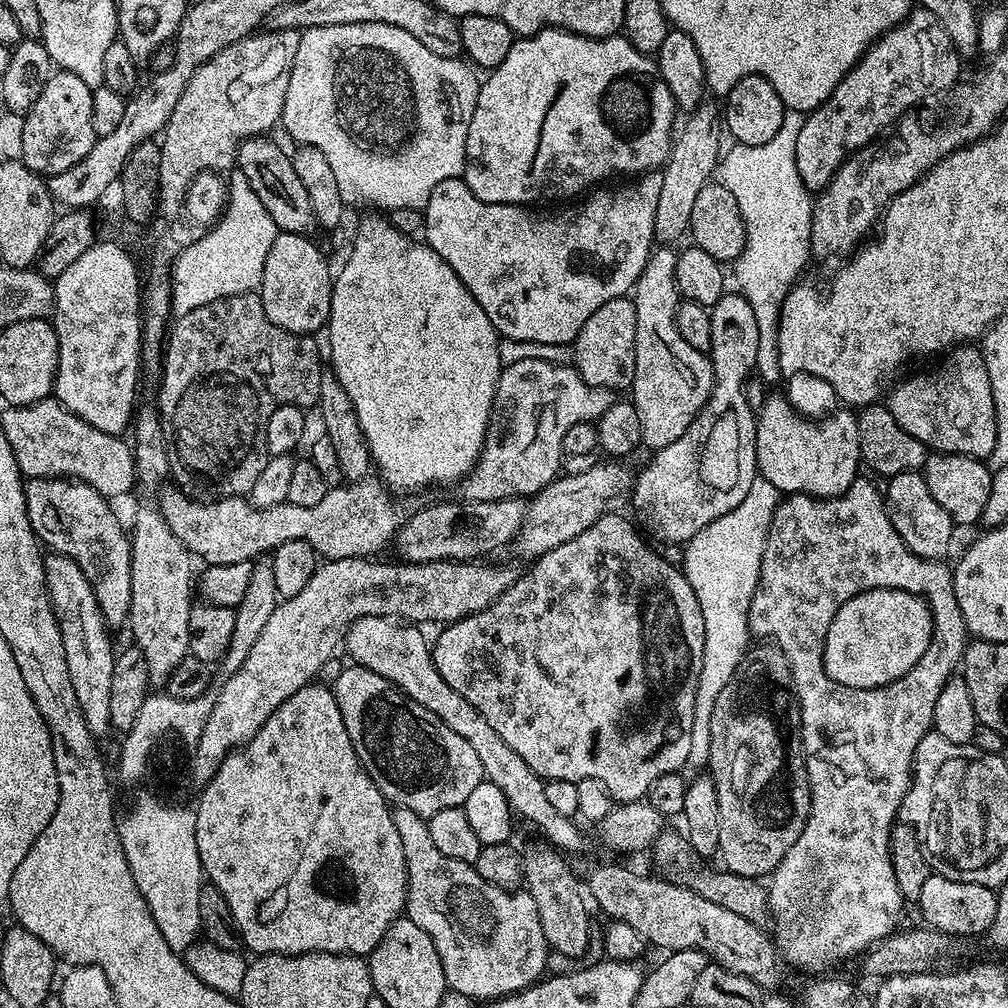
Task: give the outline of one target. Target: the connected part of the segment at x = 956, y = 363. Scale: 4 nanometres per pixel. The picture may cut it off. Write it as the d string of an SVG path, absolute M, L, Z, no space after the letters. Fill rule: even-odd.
M965 342L953 347L947 356L948 360L942 361L933 372L912 376L902 381L893 392L891 389L886 396L886 406L894 414L898 426L902 426L906 434L914 434L914 438L918 438L918 442L922 442L932 452L962 454L987 461L996 445L996 411L994 394L990 390L990 374L986 374L984 353L979 347Z

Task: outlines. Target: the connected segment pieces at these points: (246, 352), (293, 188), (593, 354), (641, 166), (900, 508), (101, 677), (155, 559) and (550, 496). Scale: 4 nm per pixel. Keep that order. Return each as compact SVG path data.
M255 291L243 292L242 294L234 294L233 296L223 296L218 298L214 302L210 302L206 306L198 306L198 310L190 310L190 314L185 316L179 316L175 319L176 325L171 325L170 331L166 336L166 347L162 352L162 371L164 373L160 376L160 404L158 403L159 419L163 421L164 430L167 433L167 439L170 441L171 447L174 449L175 455L178 457L180 455L180 460L189 468L192 472L197 472L200 476L205 476L212 484L220 484L220 492L226 496L243 496L247 497L251 493L254 482L258 482L258 474L262 474L262 469L266 467L266 462L268 461L268 447L266 446L266 422L270 418L270 414L274 414L274 410L278 410L278 406L286 406L287 404L293 404L299 408L305 410L315 409L320 402L320 391L322 390L322 378L324 377L326 368L325 365L320 365L320 352L322 356L322 348L316 345L317 337L315 335L309 334L306 336L299 336L294 334L290 330L282 330L282 326L274 326L274 322L270 322L270 318L266 318L266 310L264 309L264 304L260 301L259 295Z
M261 135L242 141L238 149L237 167L247 173L247 178L260 193L260 199L268 205L270 218L279 231L308 236L311 228L317 227L314 206L310 206L310 194L306 194L306 186L302 186L294 170L291 155L268 139L267 135Z
M619 296L606 302L606 306L598 306L598 310L586 318L586 326L578 330L571 345L576 373L590 386L627 389L634 378L634 334L637 330L638 314L634 314L634 302L628 296Z
M543 28L532 36L513 39L510 54L506 54L506 58L502 58L500 65L491 69L485 76L488 77L483 77L474 114L470 118L470 130L466 134L466 158L462 177L466 186L470 186L472 193L482 202L528 206L533 203L531 200L538 199L543 192L548 200L568 200L571 196L580 195L583 197L589 190L603 185L600 183L610 179L611 176L628 178L633 174L650 172L659 169L668 159L668 151L672 148L674 139L672 123L678 115L674 94L670 94L670 86L666 86L655 59L649 53L639 52L623 34L606 38L590 38L568 32L564 28Z
M903 472L891 477L887 481L886 503L888 506L888 517L894 522L894 530L906 542L906 546L914 554L918 554L927 560L944 560L947 552L952 548L952 531L954 525L950 514L934 502L930 494L930 486L926 486L923 475L920 472Z
M49 555L46 560L46 582L48 593L52 599L52 609L62 630L62 646L66 646L66 666L70 666L70 682L74 682L74 698L78 698L78 706L82 710L82 718L86 718L86 726L90 734L104 738L107 732L113 731L110 722L110 674L114 674L114 647L108 641L110 629L100 613L98 602L94 598L94 590L90 582L86 582L86 574L78 570L78 566L65 556Z
M152 504L152 506L142 507L136 514L134 520L134 530L131 529L130 539L132 542L131 552L131 610L129 612L128 628L132 630L132 634L135 638L133 640L135 645L143 652L143 656L146 658L146 666L150 670L150 685L152 686L164 686L168 683L169 674L174 671L180 663L182 663L187 655L189 655L189 610L192 608L193 599L190 598L191 592L194 592L194 572L192 576L192 563L194 563L191 552L185 546L181 540L174 535L170 530L169 524L166 523L165 518L161 515L159 507Z
M608 462L612 464L592 464L589 468L584 468L581 472L576 472L573 476L561 474L549 484L536 493L527 501L524 521L520 527L514 541L514 549L520 556L535 558L554 550L554 546L562 546L562 542L570 542L570 538L578 538L582 530L590 530L598 518L615 513L623 504L629 503L634 487L634 472L627 468L624 462Z

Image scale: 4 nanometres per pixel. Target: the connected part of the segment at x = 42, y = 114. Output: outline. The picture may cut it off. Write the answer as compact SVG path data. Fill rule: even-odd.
M63 70L53 71L42 89L42 94L34 102L34 106L30 106L28 112L23 115L23 119L20 160L31 172L45 178L62 174L62 170L70 170L74 162L82 162L82 158L90 154L90 146L94 146L97 138L92 125L92 89L86 86L86 82L82 82L82 78Z

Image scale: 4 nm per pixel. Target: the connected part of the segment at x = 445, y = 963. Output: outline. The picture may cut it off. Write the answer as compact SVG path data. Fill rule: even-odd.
M392 808L408 875L407 919L413 920L434 942L451 991L473 1001L491 1002L529 988L545 975L550 955L538 918L538 905L526 890L507 892L482 878L473 865L446 858L430 842L425 817L414 810Z

